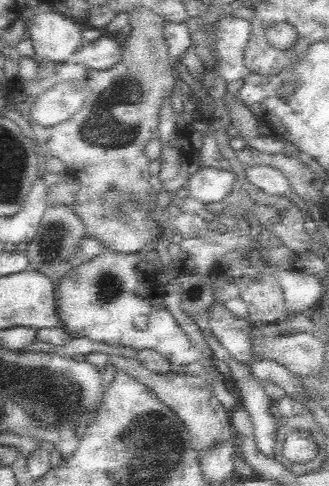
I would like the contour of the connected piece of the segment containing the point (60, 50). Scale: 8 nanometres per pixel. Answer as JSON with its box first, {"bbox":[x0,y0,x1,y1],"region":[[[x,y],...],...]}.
{"bbox":[21,2,84,63],"region":[[[42,2],[38,7],[28,9],[21,6],[21,15],[24,22],[28,22],[30,40],[35,50],[34,59],[38,62],[66,63],[71,62],[79,48],[83,45],[84,24],[66,14],[50,10],[50,4]]]}

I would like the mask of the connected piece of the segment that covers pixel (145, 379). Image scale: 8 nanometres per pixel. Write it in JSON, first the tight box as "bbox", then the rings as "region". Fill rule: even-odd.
{"bbox":[110,354,234,452],"region":[[[112,354],[110,362],[117,368],[117,372],[124,371],[126,374],[137,378],[145,384],[155,396],[166,404],[182,421],[191,437],[192,447],[196,452],[204,452],[216,444],[232,441],[234,429],[231,426],[229,412],[216,399],[212,393],[212,387],[208,380],[188,373],[158,374],[148,370],[136,357],[122,357]]]}

